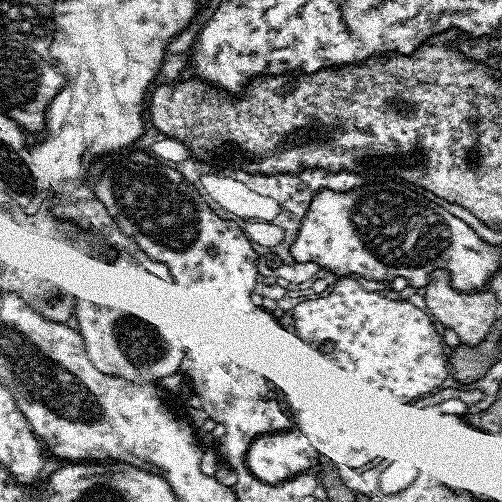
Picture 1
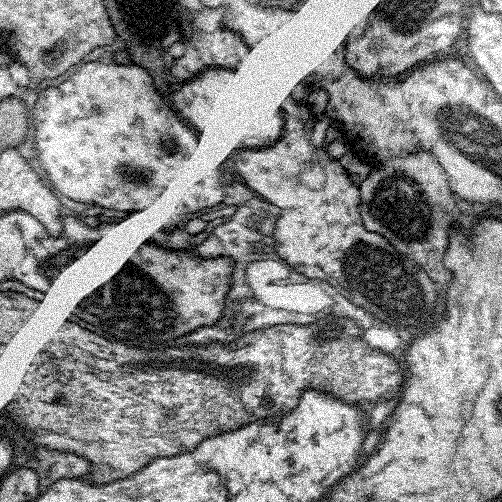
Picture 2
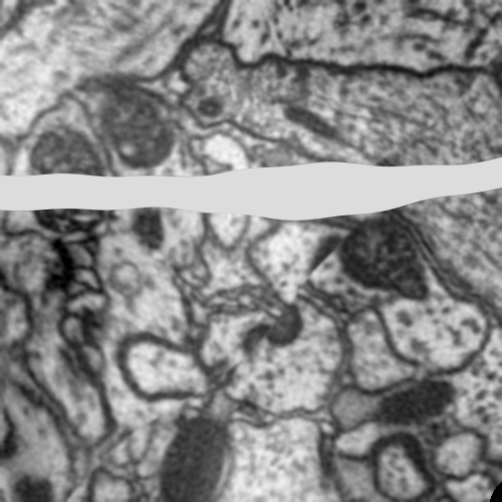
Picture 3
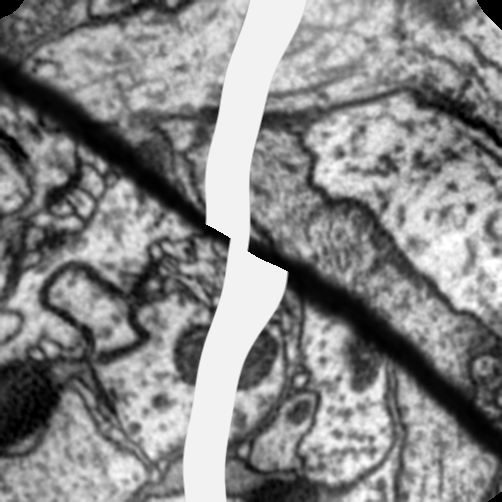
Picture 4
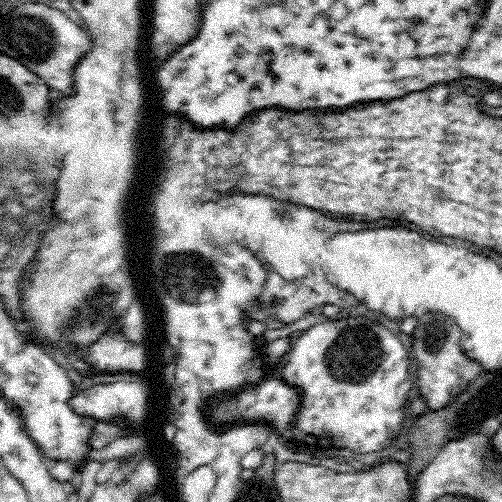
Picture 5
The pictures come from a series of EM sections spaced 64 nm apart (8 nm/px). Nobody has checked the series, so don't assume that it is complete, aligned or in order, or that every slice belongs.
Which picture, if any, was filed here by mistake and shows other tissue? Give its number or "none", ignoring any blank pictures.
none

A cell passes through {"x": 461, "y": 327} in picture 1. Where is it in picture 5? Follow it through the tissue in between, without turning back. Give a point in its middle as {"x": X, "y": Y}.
{"x": 443, "y": 371}

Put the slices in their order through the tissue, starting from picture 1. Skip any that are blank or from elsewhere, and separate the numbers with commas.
1, 2, 3, 4, 5

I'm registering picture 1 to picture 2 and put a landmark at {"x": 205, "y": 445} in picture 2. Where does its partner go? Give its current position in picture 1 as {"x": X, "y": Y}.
{"x": 361, "y": 61}

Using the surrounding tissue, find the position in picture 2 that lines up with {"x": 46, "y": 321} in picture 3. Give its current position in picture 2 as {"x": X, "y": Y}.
{"x": 339, "y": 84}

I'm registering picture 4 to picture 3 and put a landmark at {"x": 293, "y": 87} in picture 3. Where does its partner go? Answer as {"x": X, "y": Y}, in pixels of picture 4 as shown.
{"x": 357, "y": 259}

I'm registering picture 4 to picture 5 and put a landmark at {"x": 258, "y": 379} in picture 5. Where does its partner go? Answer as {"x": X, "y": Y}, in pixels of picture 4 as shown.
{"x": 120, "y": 296}

